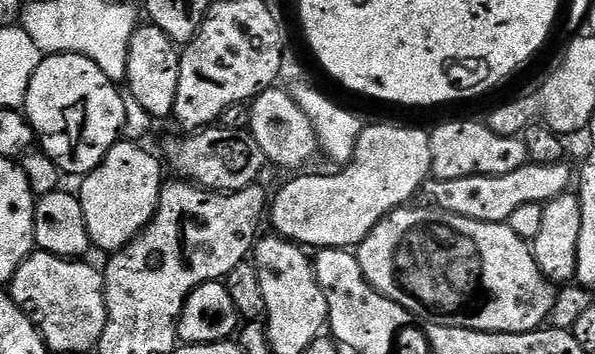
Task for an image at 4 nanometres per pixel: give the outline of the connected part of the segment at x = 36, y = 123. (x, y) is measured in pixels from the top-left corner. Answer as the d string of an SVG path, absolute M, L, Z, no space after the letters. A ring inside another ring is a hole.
M55 53L46 56L31 75L31 87L27 87L27 99L23 106L25 118L31 123L40 152L47 154L62 174L69 173L80 179L90 173L107 155L116 141L122 140L125 128L125 98L122 90L103 73L91 59L81 54Z

